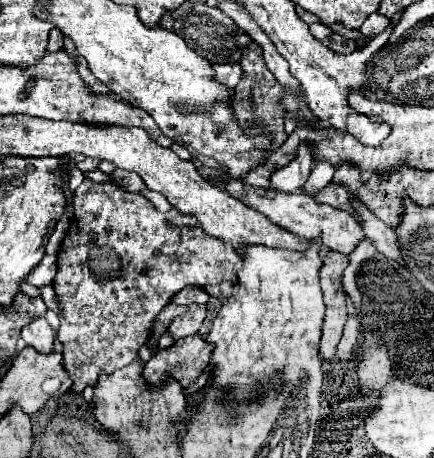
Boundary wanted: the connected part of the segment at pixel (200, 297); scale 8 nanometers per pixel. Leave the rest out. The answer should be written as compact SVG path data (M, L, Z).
M186 287L182 289L174 299L172 303L176 305L190 305L190 303L208 303L210 297L202 291L202 289L196 289L196 287Z

